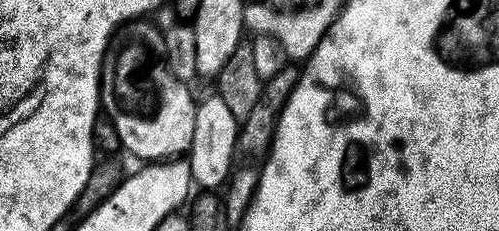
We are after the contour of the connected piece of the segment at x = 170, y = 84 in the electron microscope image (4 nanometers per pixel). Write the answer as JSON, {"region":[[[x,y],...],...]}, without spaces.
{"region":[[[140,17],[115,32],[109,44],[109,61],[99,78],[99,98],[105,115],[115,126],[123,147],[139,161],[168,161],[190,152],[196,100],[180,76],[169,73],[164,32]]]}

